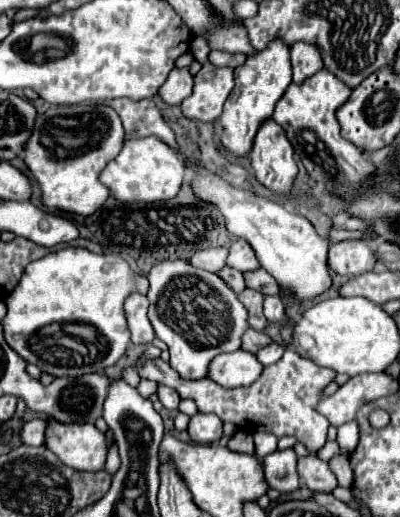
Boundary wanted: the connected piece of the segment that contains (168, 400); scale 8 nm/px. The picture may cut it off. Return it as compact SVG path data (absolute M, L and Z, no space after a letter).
M158 385L156 395L158 395L158 399L162 401L162 405L164 405L166 409L176 409L176 407L178 407L180 397L178 397L178 393L176 393L174 389L170 389L170 387L166 387L166 385Z

